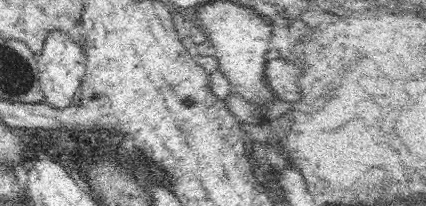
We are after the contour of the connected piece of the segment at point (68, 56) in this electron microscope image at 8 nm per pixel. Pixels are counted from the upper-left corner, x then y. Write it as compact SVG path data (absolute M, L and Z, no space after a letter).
M51 31L45 37L45 46L37 57L39 81L45 101L55 109L71 110L73 97L79 94L81 83L85 79L86 54L82 48L73 42L67 33Z

